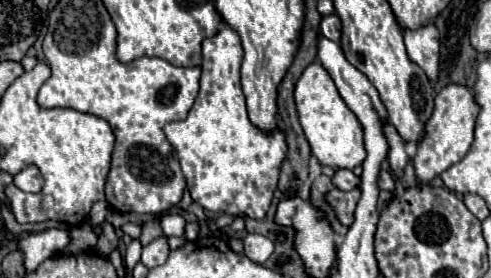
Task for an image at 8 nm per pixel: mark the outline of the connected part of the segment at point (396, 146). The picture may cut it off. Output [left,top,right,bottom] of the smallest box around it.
[383,120,409,178]

